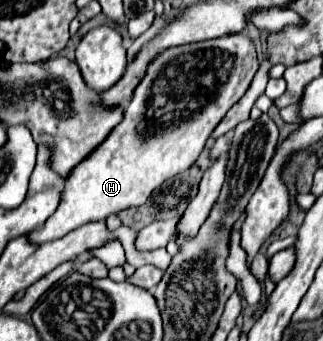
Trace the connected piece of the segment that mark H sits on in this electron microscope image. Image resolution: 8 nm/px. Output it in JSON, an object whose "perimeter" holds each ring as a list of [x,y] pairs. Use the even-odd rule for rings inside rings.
{"perimeter":[[[243,34],[221,36],[217,40],[203,40],[197,44],[183,44],[161,52],[161,56],[157,56],[157,60],[149,64],[145,80],[141,80],[141,84],[135,88],[133,98],[125,108],[123,120],[109,132],[109,136],[97,146],[97,150],[85,156],[85,160],[81,160],[69,172],[69,176],[63,180],[65,186],[61,192],[61,204],[41,228],[27,234],[29,242],[51,242],[83,224],[105,222],[105,218],[111,214],[119,214],[121,210],[145,204],[153,190],[157,190],[165,180],[185,172],[199,158],[215,126],[223,120],[229,108],[247,92],[257,68],[259,64],[255,46]]]}

